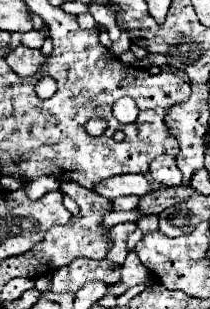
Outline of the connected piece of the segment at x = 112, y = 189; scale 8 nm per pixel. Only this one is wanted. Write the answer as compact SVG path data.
M114 175L114 177L108 177L104 181L100 181L98 185L92 187L94 193L102 195L104 199L116 199L120 195L146 195L152 191L150 183L146 181L144 175Z

